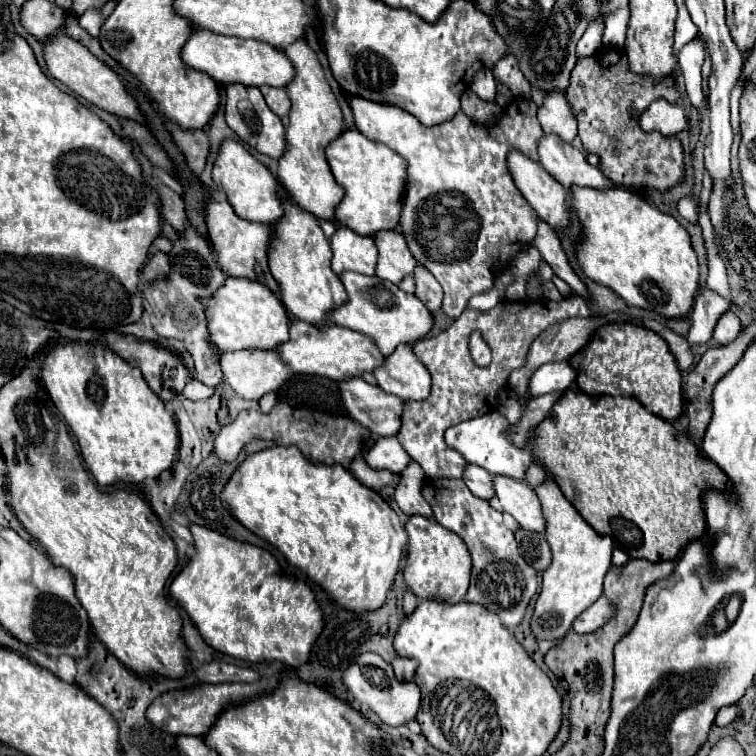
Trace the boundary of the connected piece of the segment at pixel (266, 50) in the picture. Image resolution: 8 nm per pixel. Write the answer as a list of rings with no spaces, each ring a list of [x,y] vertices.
[[[195,29],[189,41],[185,43],[181,55],[183,55],[183,61],[189,63],[193,69],[199,69],[211,75],[215,81],[223,85],[241,83],[245,87],[263,87],[263,85],[287,87],[295,77],[295,67],[283,51],[277,51],[267,43],[225,37],[207,29]]]

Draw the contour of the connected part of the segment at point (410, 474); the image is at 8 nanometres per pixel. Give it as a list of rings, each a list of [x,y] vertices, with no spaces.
[[[411,461],[409,467],[403,471],[401,485],[395,489],[395,501],[403,513],[433,517],[431,505],[421,495],[423,479],[425,479],[425,473],[421,471],[421,465],[417,461]]]

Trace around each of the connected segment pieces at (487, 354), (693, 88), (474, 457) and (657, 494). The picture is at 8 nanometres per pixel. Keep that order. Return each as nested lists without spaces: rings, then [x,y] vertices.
[[[471,337],[469,339],[469,351],[471,351],[471,357],[477,365],[487,365],[491,361],[491,351],[487,347],[487,343],[481,339],[481,337]]]
[[[693,39],[679,51],[679,69],[687,87],[687,97],[693,107],[699,109],[705,96],[701,91],[701,67],[705,61],[705,47],[701,41]]]
[[[493,411],[493,413],[485,413],[481,417],[463,421],[455,427],[449,427],[449,431],[445,431],[445,441],[447,441],[449,447],[459,451],[469,463],[487,469],[493,475],[503,475],[503,477],[523,481],[525,471],[527,471],[529,463],[533,461],[533,453],[517,447],[509,439],[507,431],[509,431],[509,421],[505,419],[505,415],[501,415],[499,411]]]
[[[569,389],[561,395],[561,403],[553,407],[553,415],[537,427],[533,449],[535,459],[555,477],[569,503],[597,533],[609,535],[615,547],[631,559],[647,559],[651,563],[677,559],[691,541],[707,533],[707,521],[701,509],[705,489],[727,493],[733,487],[727,475],[701,455],[699,445],[689,435],[653,415],[633,397],[591,397]]]

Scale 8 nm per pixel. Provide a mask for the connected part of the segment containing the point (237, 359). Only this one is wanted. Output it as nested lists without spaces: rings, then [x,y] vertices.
[[[229,351],[221,353],[219,365],[223,371],[223,379],[231,385],[231,389],[243,399],[259,401],[265,393],[279,391],[291,377],[291,369],[283,363],[283,359],[273,351]]]

